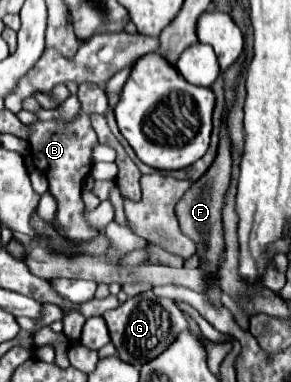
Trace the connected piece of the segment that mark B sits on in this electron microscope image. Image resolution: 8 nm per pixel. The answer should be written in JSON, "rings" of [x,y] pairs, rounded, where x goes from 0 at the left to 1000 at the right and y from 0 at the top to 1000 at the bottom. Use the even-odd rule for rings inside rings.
{"rings":[[[275,225],[268,257],[282,272],[282,293],[261,309],[261,319],[220,325],[220,319],[124,319],[103,325],[103,387],[110,414],[124,424],[124,440],[151,450],[151,461],[172,476],[172,508],[186,513],[199,545],[192,545],[192,581],[227,597],[199,597],[199,613],[261,628],[261,634],[302,634],[344,607],[330,597],[275,597],[289,592],[289,529],[282,529],[282,476],[296,455],[316,440],[316,387],[337,372],[323,335],[309,330],[302,298],[364,298],[371,288],[371,257],[344,225]]]}

